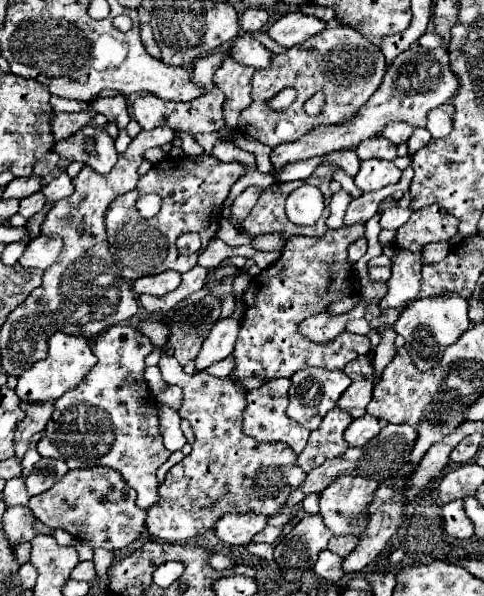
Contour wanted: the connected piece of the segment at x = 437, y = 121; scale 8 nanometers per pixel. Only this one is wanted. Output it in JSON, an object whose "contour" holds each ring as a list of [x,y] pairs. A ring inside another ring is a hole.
{"contour":[[[448,103],[432,109],[428,113],[428,123],[426,123],[426,129],[430,131],[432,139],[440,139],[440,137],[448,137],[450,129],[452,129],[452,113],[454,113],[454,107]]]}

